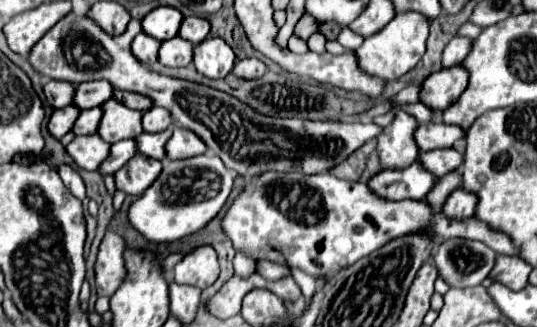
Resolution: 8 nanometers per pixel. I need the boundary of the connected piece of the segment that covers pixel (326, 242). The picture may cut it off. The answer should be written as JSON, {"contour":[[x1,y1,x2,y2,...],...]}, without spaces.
{"contour":[[264,172,252,178,250,188,244,188,228,208,226,216,222,218,222,230,232,242,234,250,244,252,246,256,258,260,270,260,282,266,298,268,314,278,332,276,342,268,352,266,352,262,360,260,362,256,372,254,378,250,378,246,384,246,384,242,418,230,434,230,434,236,438,238,476,238,482,240,486,246,490,246,494,252,500,254,516,254,516,248,512,248,512,242,506,234,490,230,484,222,472,218,466,218,464,222,452,222,444,218,444,214,434,214,426,202,418,200,400,200,400,202,388,202,376,198,376,194,370,192,370,188,362,182,350,182,340,180,328,172,322,174,304,174,304,172]]}

